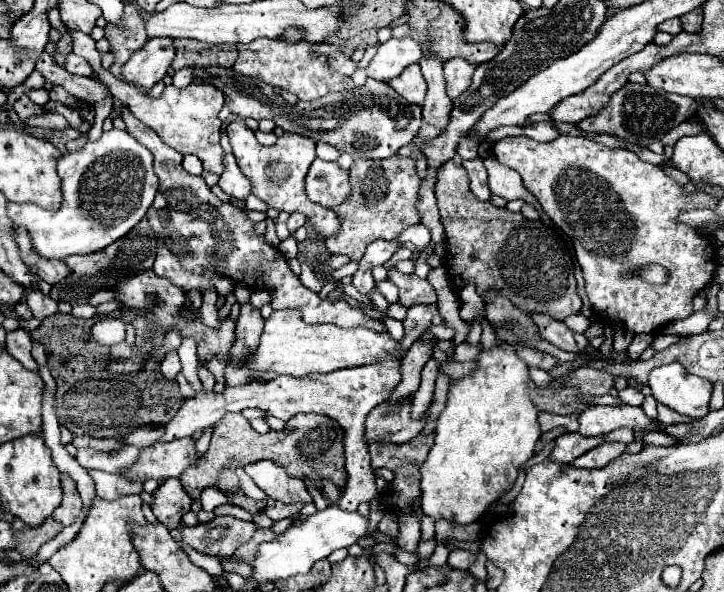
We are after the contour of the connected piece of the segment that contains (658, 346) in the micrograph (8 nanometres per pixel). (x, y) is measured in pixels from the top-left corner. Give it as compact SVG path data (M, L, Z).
M658 334L653 337L651 346L657 351L661 351L668 346L678 342L680 337L674 335Z

